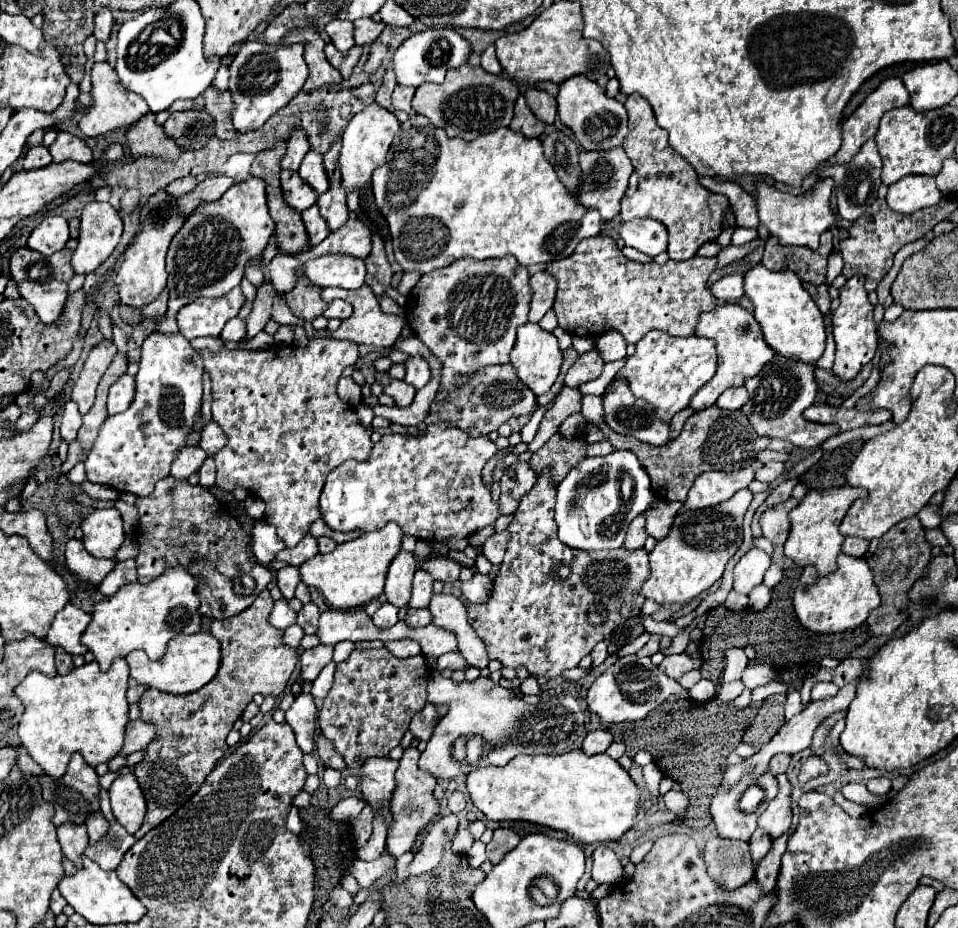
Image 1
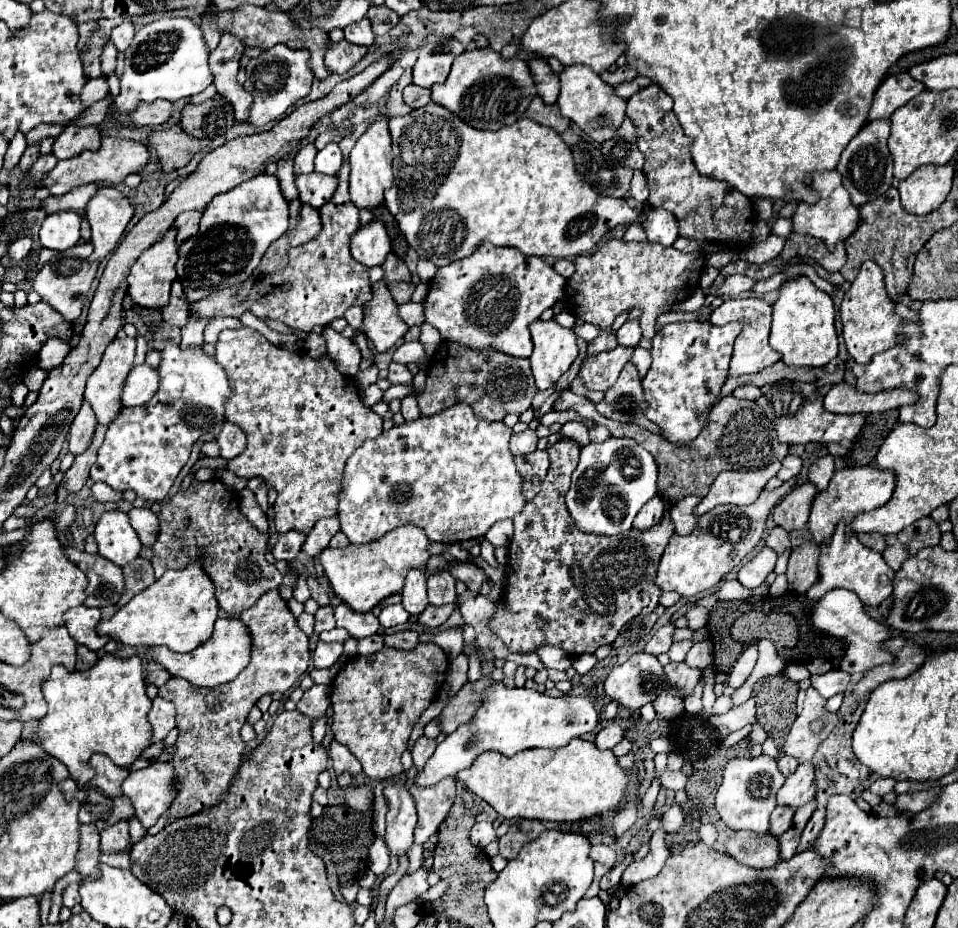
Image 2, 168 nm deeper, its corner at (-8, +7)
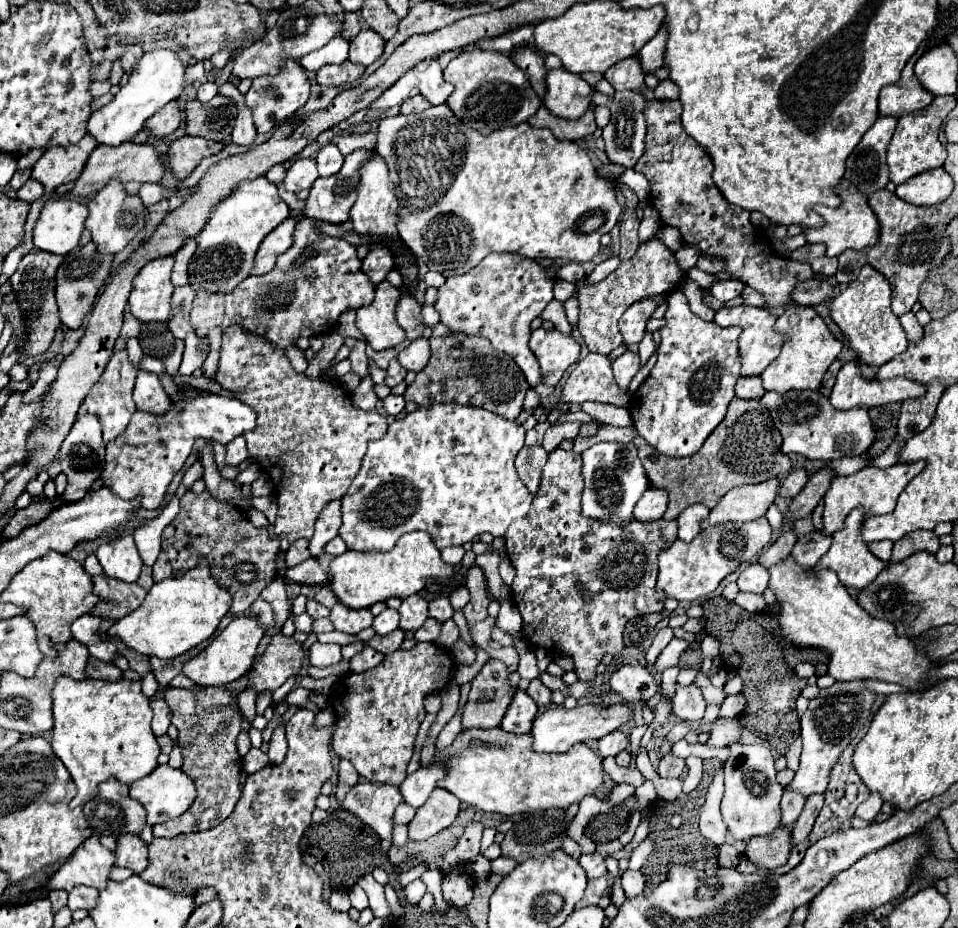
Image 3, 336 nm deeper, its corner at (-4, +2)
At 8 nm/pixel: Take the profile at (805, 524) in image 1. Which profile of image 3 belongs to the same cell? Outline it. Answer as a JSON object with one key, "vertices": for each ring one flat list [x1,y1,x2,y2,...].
{"vertices":[[918,460,918,462,900,462,894,464,890,468,876,468,876,466,868,466,852,476,836,476,832,480,830,490,824,496,824,532,832,534,836,530,840,530,840,526,844,526,844,518,858,506,862,506,866,510,868,516,878,516,878,514,888,514,896,508,896,500,900,496,900,492,906,488,906,484,924,470,926,462]]}

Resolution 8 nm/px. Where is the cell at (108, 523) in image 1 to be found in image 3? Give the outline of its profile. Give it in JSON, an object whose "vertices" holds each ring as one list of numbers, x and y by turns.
{"vertices":[[132,536,110,538,108,544,102,544,96,552,104,574,122,582,136,582,142,570,142,558,134,546]]}

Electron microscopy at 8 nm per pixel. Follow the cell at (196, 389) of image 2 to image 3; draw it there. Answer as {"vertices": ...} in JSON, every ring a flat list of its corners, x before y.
{"vertices":[[182,390,182,396,184,410,178,412,172,406,172,410,164,416,148,416,146,412,138,410,134,412,126,432,108,442,102,480,104,486,110,488,116,496,126,500,142,496,142,508,154,510,162,504,172,478,182,470,196,438,214,440,226,446,232,442,232,438,256,428,256,412,238,398,216,394,192,398,186,390]]}

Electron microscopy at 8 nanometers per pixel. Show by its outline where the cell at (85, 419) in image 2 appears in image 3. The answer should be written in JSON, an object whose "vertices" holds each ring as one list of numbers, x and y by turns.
{"vertices":[[80,414,66,436,66,440,60,446,60,452,56,458,62,462,62,472,68,476,68,486,64,490,64,502,78,502,86,496,94,480,100,478,100,470,104,470,104,454,106,454,106,444,102,440,102,426,96,416,92,414]]}

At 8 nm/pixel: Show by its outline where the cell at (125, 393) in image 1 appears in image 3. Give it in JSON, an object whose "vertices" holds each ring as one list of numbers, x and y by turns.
{"vertices":[[140,370,138,378,136,378,134,402,136,402,138,410,150,412,150,414,156,414,156,416,166,414,172,406,172,400,166,394,166,390,162,388,158,376,144,372,144,370]]}

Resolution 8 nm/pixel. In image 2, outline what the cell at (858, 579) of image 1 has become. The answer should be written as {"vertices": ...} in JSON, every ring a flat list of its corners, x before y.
{"vertices":[[840,521,836,527,832,539,828,545,820,547,820,561,818,561,818,579,816,583,808,589,808,599,818,601,818,597,824,597,824,593,844,587,848,591,854,591,864,607,878,607,886,597,892,593,892,581,894,581,894,571,886,565,880,553,864,547,856,535,846,537,846,523]]}

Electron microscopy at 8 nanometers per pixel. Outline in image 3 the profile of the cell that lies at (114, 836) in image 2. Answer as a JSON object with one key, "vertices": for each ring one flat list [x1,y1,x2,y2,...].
{"vertices":[[122,834,116,848,116,866,130,868,134,874,142,874,148,866,148,844,136,834]]}

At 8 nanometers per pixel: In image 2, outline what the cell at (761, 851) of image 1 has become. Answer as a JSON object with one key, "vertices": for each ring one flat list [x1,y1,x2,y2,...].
{"vertices":[[776,807,772,811,772,817,770,817,770,831,768,833,772,837,780,837,792,825,792,817,794,817,794,811,792,809]]}

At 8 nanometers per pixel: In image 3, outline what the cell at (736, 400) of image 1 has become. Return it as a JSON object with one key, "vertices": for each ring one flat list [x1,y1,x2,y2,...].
{"vertices":[[740,376,736,382,738,398,762,398,766,394,760,376]]}

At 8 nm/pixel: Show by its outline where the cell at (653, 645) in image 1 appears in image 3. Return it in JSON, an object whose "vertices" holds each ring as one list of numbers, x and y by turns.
{"vertices":[[662,628,662,630,656,634,656,638,654,638,654,642,652,642,652,646,650,646,648,654,646,654,648,666,654,666,658,654,668,646,668,642,670,642,672,638,674,638,674,630,672,630,672,628]]}

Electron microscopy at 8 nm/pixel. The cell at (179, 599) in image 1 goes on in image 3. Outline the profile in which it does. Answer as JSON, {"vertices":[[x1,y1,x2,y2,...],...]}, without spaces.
{"vertices":[[202,562,180,578,156,582,142,606,114,622,108,634,118,636,126,646,140,654,172,660,208,640,216,632,220,620,228,614,230,604,232,594,212,578,210,566]]}

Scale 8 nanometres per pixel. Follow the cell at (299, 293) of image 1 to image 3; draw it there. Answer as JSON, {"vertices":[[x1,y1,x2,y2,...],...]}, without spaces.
{"vertices":[[302,218,294,230,294,244,280,254,276,266,264,276,248,276,232,294,198,290,190,320,196,336,208,338,212,328,240,326,244,332,262,336,272,346,286,350,298,338,328,332,340,314,366,306,374,300,374,286,360,272,356,248,344,240,330,238,316,228,316,220]]}

